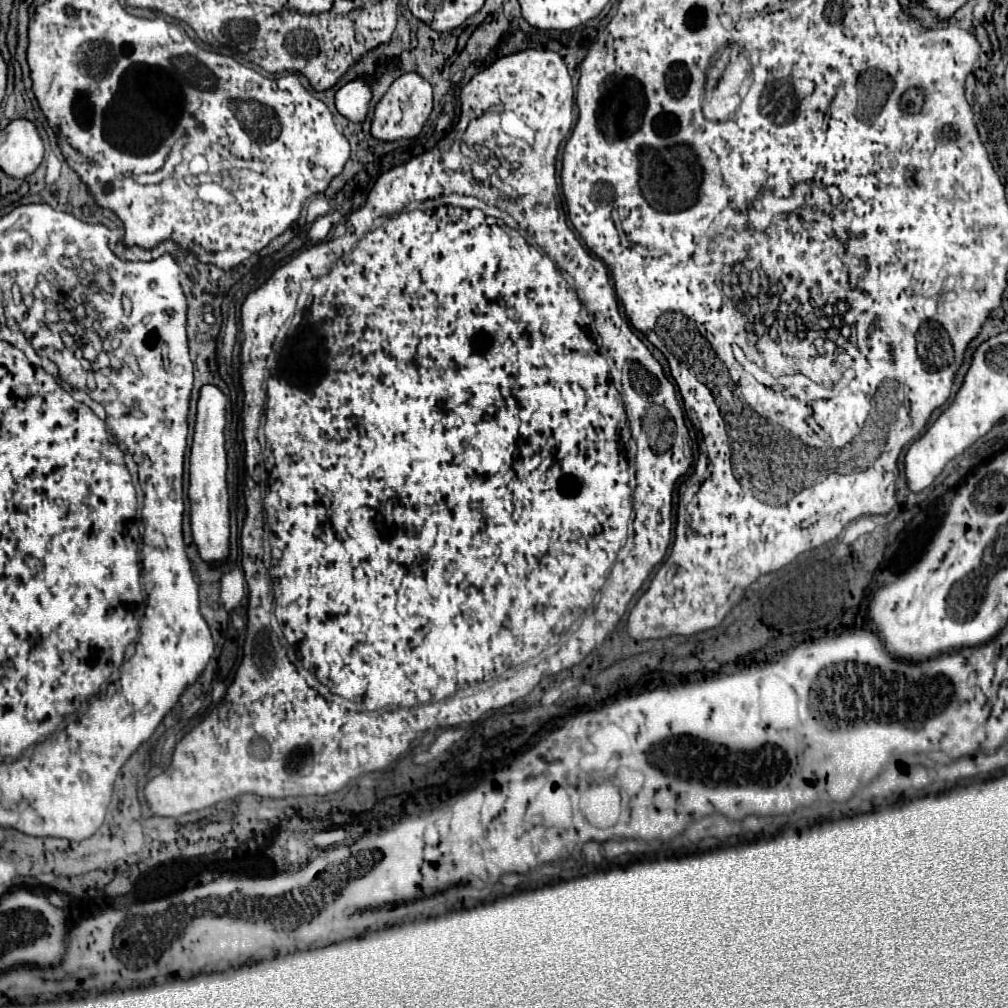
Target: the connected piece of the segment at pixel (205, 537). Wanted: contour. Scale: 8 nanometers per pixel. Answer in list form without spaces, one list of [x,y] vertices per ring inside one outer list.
[[[205,385],[197,403],[197,423],[191,447],[189,469],[189,501],[191,529],[199,555],[205,561],[223,561],[229,555],[229,493],[227,493],[227,459],[225,459],[225,403],[227,397],[215,385]]]

